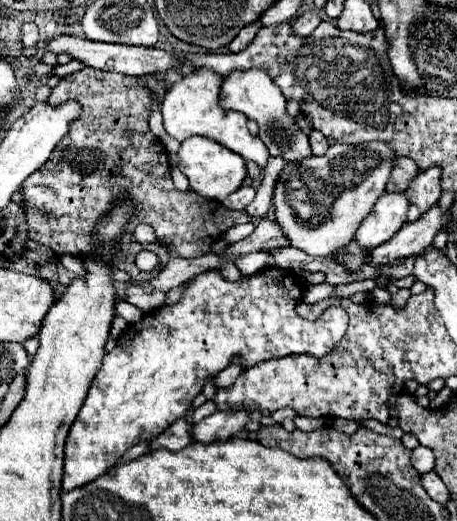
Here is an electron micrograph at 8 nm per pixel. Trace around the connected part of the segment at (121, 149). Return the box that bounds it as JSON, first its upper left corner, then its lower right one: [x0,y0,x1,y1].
[24,68,250,272]

